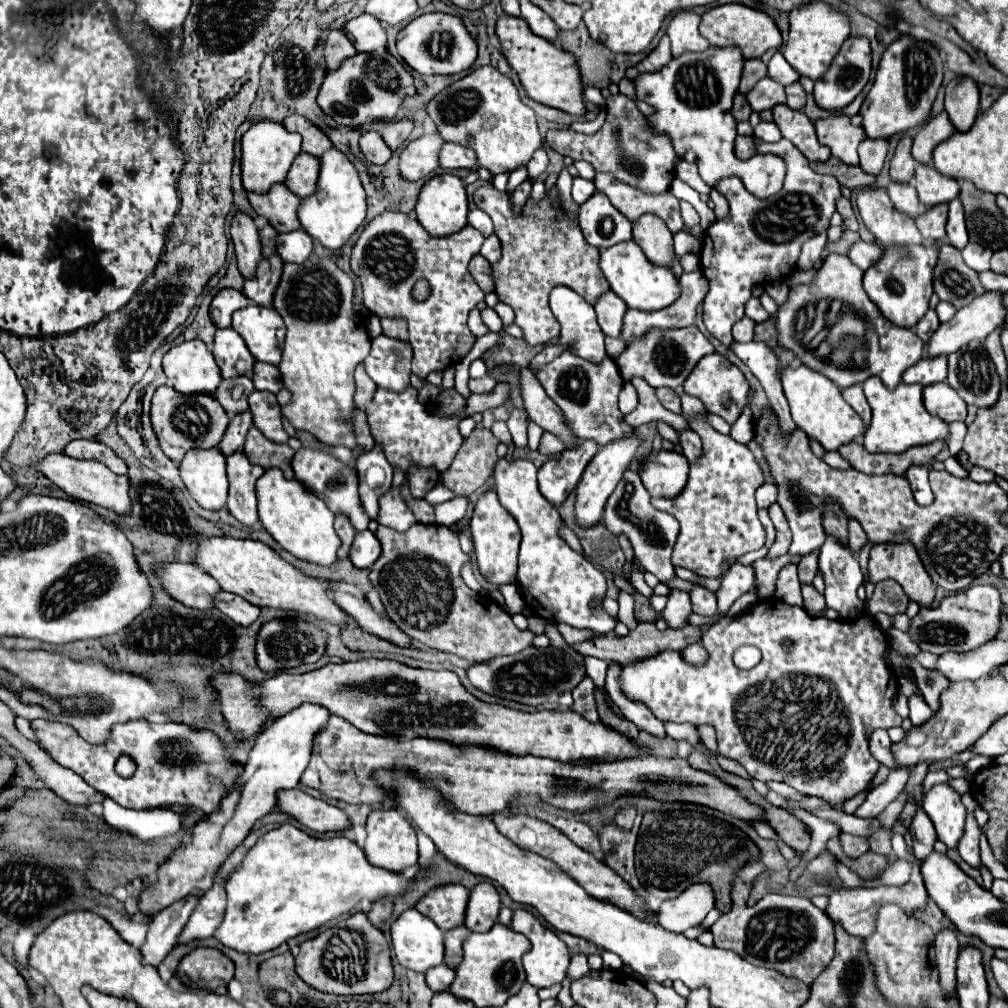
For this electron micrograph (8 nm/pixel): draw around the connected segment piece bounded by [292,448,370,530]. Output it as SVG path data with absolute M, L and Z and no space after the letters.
M300 448L292 458L292 468L294 468L296 480L300 484L304 484L312 494L322 498L334 514L348 516L356 530L366 530L368 528L370 518L362 508L362 502L360 502L360 496L358 496L358 474L352 466L340 462L338 458L334 458L328 452L312 450L312 448Z

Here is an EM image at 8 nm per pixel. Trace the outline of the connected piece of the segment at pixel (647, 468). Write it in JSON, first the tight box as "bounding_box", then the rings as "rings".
{"bounding_box":[638,450,688,496],"rings":[[[660,450],[658,454],[650,454],[640,470],[638,476],[642,478],[644,486],[652,496],[678,496],[688,480],[688,460],[684,454],[676,450]]]}

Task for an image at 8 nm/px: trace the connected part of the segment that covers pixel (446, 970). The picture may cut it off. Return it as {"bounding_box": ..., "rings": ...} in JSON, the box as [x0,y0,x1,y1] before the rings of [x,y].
{"bounding_box":[426,964,456,992],"rings":[[[440,964],[426,972],[426,984],[428,984],[428,988],[432,988],[432,992],[444,992],[450,988],[454,976],[456,976],[456,972],[450,966]]]}

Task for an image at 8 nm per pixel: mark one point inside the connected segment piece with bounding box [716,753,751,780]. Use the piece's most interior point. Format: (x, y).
(732, 766)

